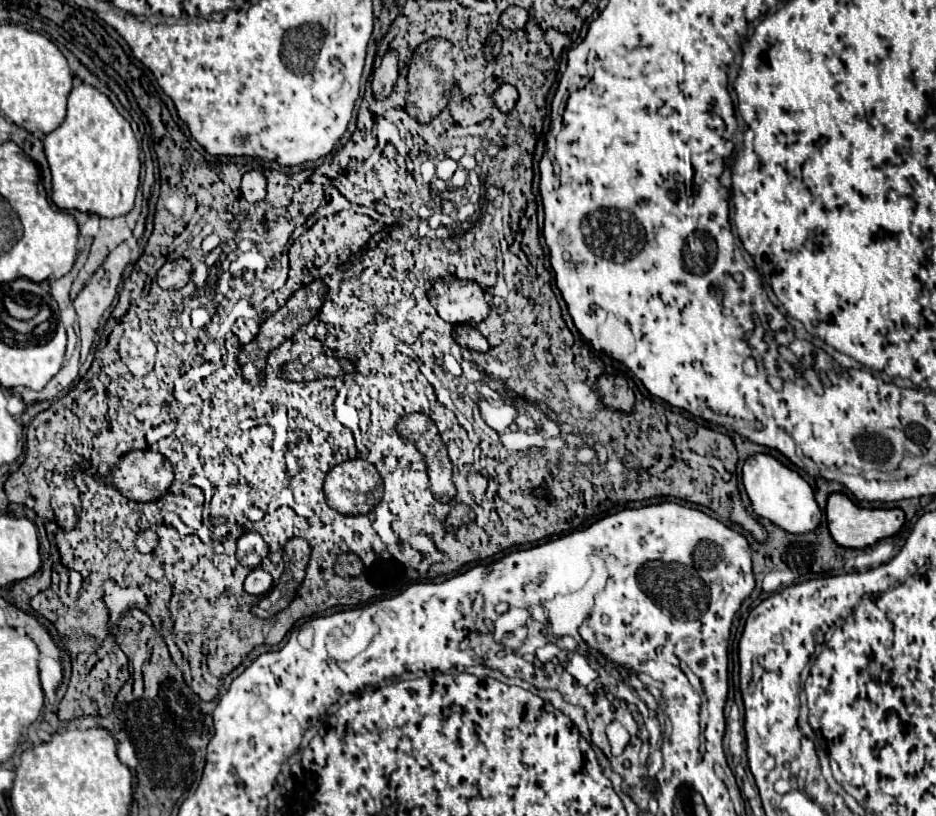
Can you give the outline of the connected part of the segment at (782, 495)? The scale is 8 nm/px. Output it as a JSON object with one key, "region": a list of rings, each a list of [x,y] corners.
{"region":[[[757,453],[757,455],[749,457],[743,465],[741,481],[745,485],[751,507],[759,517],[769,519],[771,523],[775,523],[783,531],[795,533],[795,535],[809,533],[809,531],[817,529],[817,525],[821,521],[821,511],[815,503],[813,489],[799,473],[787,469],[775,457],[765,455],[765,453]]]}

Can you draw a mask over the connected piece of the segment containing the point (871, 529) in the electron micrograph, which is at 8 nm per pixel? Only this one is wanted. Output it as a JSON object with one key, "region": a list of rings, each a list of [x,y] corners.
{"region":[[[843,493],[829,495],[825,515],[827,515],[829,531],[831,531],[831,537],[835,539],[835,543],[841,545],[841,547],[853,547],[853,549],[871,547],[877,541],[895,535],[901,529],[903,521],[905,521],[905,515],[903,515],[901,509],[865,509],[865,507],[855,505]]]}

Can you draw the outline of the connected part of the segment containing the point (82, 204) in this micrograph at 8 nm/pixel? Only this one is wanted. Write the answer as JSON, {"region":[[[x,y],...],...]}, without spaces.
{"region":[[[81,83],[71,89],[65,121],[45,135],[45,155],[53,175],[53,203],[99,217],[119,217],[133,209],[139,189],[139,147],[129,121],[99,89]]]}

